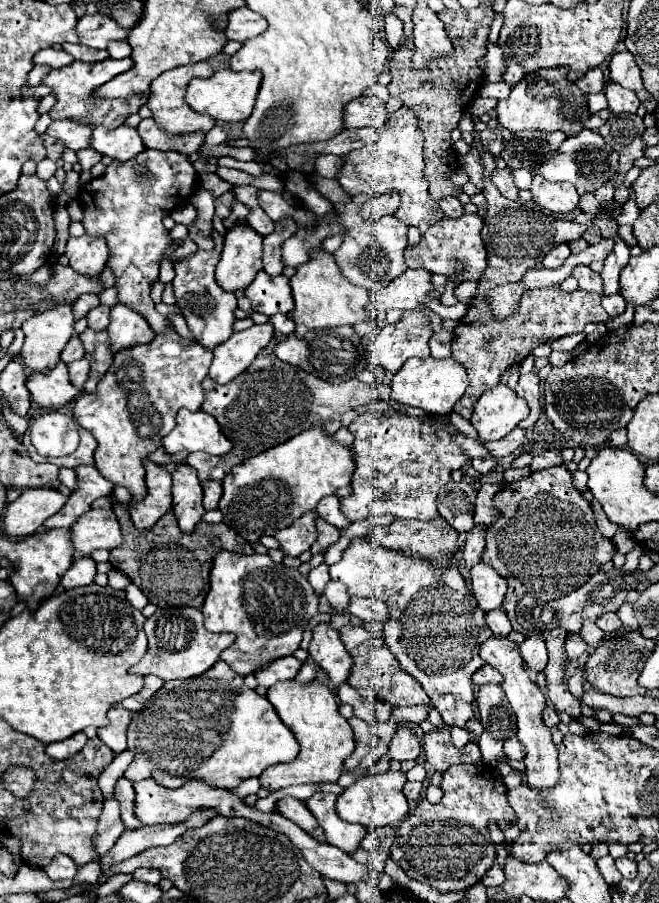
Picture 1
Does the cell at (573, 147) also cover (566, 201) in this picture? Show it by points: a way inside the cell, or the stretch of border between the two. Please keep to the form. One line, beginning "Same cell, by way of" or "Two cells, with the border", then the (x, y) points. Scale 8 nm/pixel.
Two cells, with the border (533, 175), (542, 175), (544, 178), (546, 178), (546, 180), (552, 182), (567, 182), (573, 184), (576, 187), (578, 194), (581, 195)

